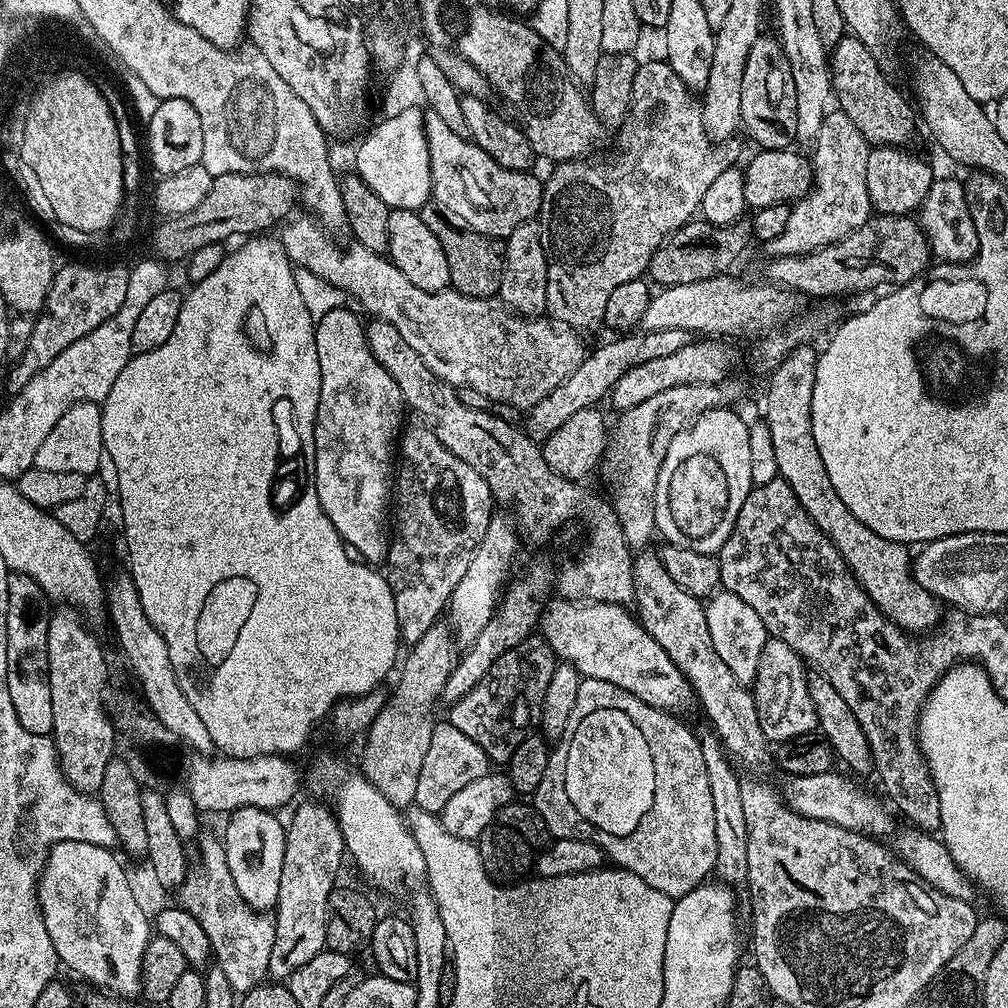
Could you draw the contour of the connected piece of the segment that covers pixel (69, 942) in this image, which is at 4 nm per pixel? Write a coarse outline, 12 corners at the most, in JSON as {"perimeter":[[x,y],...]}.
{"perimeter":[[58,842],[36,896],[57,961],[142,992],[150,916],[113,849]]}

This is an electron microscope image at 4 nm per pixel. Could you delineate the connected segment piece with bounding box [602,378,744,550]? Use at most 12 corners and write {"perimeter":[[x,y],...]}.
{"perimeter":[[683,384],[610,428],[602,472],[629,548],[657,535],[654,490],[674,434],[744,388]]}

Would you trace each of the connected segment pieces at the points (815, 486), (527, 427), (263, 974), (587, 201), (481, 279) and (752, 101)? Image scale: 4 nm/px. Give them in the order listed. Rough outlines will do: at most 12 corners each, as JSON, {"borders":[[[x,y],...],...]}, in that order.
{"borders":[[[818,354],[769,375],[762,418],[777,475],[884,617],[920,634],[941,601],[909,549],[846,510],[814,442]],[[636,330],[598,345],[522,427],[542,442],[618,378],[692,343],[686,330]],[[201,835],[179,907],[206,930],[237,994],[265,983],[276,921],[238,894],[223,843]],[[641,63],[605,164],[538,209],[547,315],[599,325],[733,167],[701,101]],[[435,202],[419,205],[442,242],[451,287],[486,300],[500,291],[501,245],[457,226]],[[775,35],[750,46],[740,122],[760,150],[792,148],[798,98]]]}

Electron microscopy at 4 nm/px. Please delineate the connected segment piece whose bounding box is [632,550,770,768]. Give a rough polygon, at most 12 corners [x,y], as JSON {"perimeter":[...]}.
{"perimeter":[[659,551],[632,561],[636,619],[682,670],[723,747],[770,760],[749,685],[714,650],[701,597]]}

